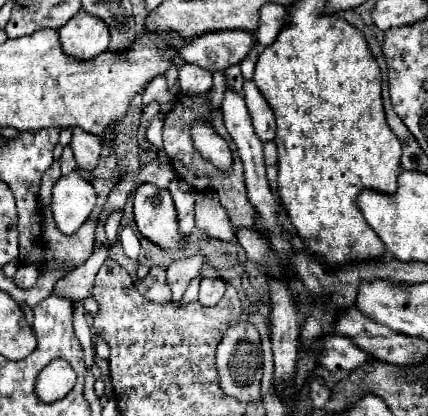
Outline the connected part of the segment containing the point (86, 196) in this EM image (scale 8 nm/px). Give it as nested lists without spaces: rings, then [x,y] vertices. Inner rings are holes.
[[[76,170],[62,176],[52,188],[52,212],[62,234],[74,234],[92,214],[94,204],[94,186],[78,176]]]

